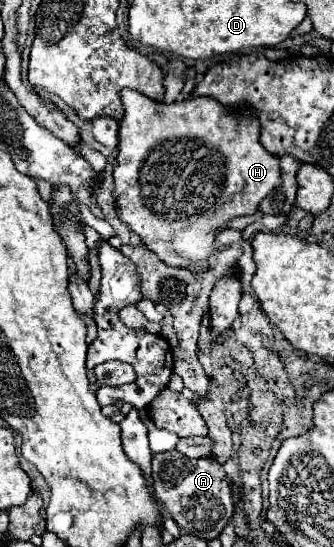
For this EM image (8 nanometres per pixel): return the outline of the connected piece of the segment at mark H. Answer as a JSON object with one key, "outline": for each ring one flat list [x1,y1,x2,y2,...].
{"outline":[[120,90,124,118,120,120,120,144,114,164,116,214,126,222,162,262,176,268,202,270,214,252,214,236,234,216,248,216,280,184,278,158,260,144,260,126,248,110,230,110,214,98,196,96,182,102,154,102,144,94]]}

